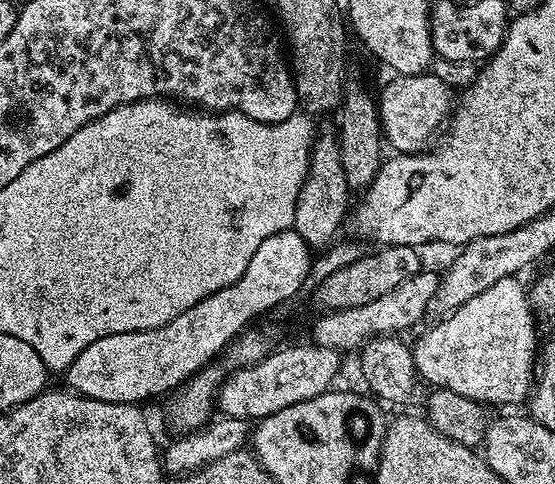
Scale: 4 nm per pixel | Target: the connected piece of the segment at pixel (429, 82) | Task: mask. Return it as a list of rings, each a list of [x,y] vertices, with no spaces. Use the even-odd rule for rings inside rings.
[[[429,71],[417,75],[395,74],[391,78],[376,99],[383,138],[395,152],[421,152],[429,144],[429,137],[449,118],[454,105],[451,86]]]

